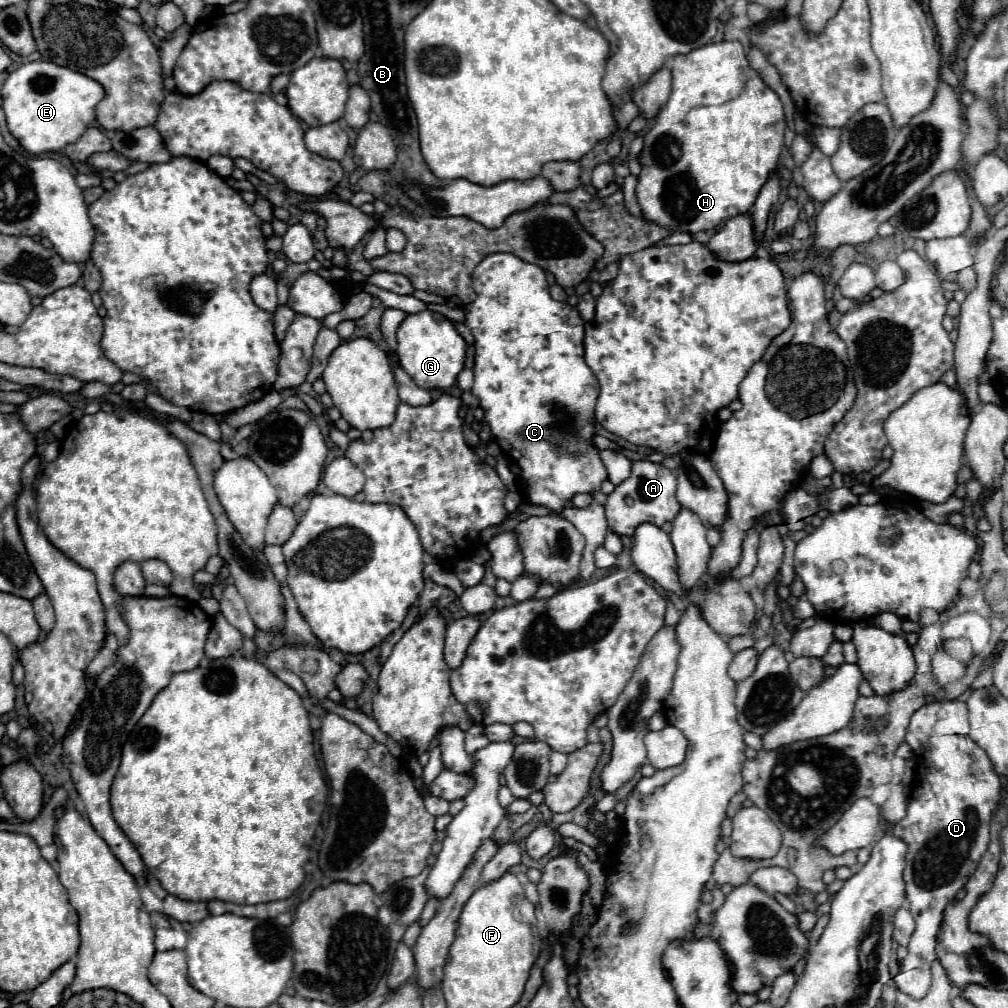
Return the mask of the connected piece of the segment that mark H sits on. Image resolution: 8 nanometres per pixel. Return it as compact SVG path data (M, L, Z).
M722 40L688 54L678 54L672 58L670 70L672 94L660 108L654 126L644 134L644 148L638 156L642 170L636 198L646 220L674 232L696 234L700 230L716 228L728 218L752 208L760 188L774 172L784 146L784 108L776 92L762 82L754 68L750 68L738 40Z

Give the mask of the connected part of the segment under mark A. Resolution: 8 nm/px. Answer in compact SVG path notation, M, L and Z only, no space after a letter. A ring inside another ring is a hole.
M648 460L632 462L630 478L624 480L620 486L616 486L616 490L608 496L604 508L608 526L618 536L634 536L634 530L642 522L662 526L664 522L670 522L682 508L676 500L676 476L670 468L662 464L654 464Z

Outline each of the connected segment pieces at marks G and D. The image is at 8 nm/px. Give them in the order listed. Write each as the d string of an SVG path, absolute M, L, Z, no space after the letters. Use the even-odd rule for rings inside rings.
M430 310L410 314L398 328L398 360L406 374L420 386L420 388L450 388L456 382L458 372L464 368L466 356L466 342L456 332L454 324L448 318L440 318Z
M944 700L926 704L914 712L905 736L905 742L914 752L916 778L906 816L894 824L894 834L908 844L904 882L916 930L908 944L908 956L900 962L900 974L914 974L916 978L896 978L896 984L898 990L910 994L914 1000L924 998L930 988L930 966L936 960L936 934L944 918L944 908L964 888L982 854L988 850L990 818L1000 802L1000 776L992 770L986 752L966 736L968 732L966 704L960 700Z

